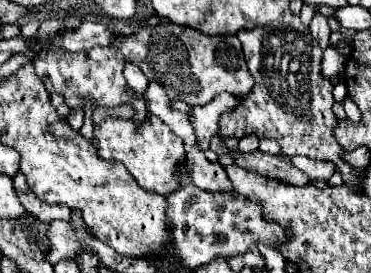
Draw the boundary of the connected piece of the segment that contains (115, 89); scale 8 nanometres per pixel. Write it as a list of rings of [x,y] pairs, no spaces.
[[[94,46],[84,52],[44,52],[40,58],[34,58],[36,74],[42,78],[48,92],[60,92],[64,96],[64,102],[70,108],[82,106],[88,100],[94,100],[100,106],[120,106],[120,104],[132,104],[134,106],[134,120],[146,118],[146,102],[142,96],[134,96],[132,100],[126,94],[126,82],[122,76],[124,68],[124,56],[114,46]]]

